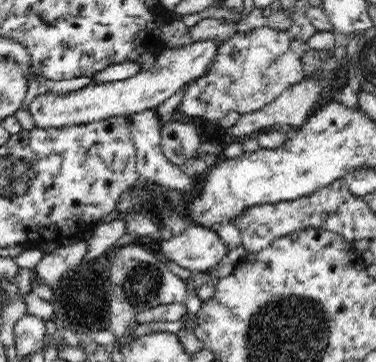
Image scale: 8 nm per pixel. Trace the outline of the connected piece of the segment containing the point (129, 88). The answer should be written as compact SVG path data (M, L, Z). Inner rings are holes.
M198 40L187 47L163 47L159 55L156 55L154 67L148 71L141 71L124 80L88 84L62 95L46 91L35 96L26 109L31 114L33 126L38 129L84 125L108 117L130 117L145 110L154 110L165 99L173 97L189 79L205 75L210 70L218 47L219 43L214 41Z

